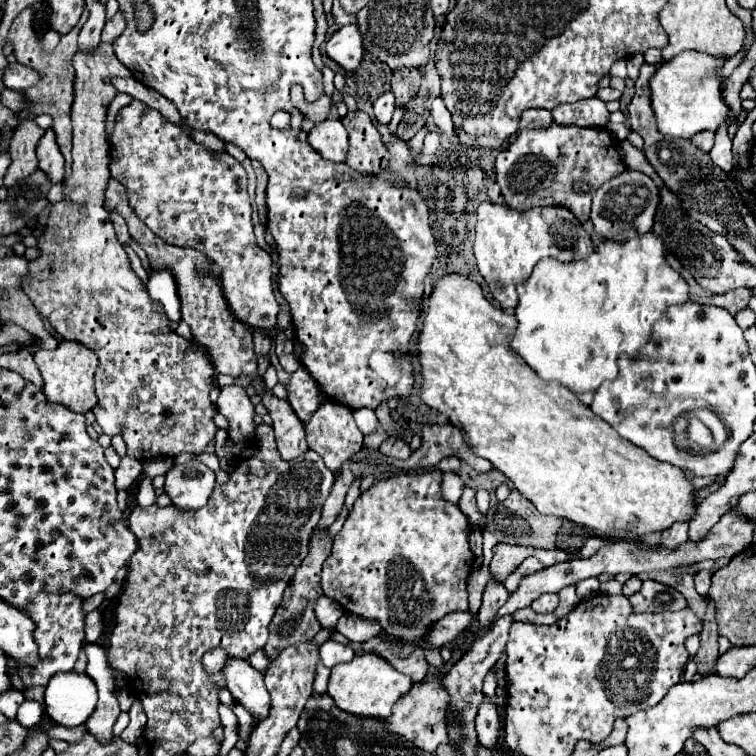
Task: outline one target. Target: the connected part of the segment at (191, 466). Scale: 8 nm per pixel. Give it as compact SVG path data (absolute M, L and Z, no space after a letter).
M188 460L184 464L176 464L166 472L166 494L172 498L172 504L182 510L202 508L216 484L214 472L198 462Z

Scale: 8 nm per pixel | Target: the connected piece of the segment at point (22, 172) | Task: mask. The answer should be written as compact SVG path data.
M22 122L10 140L10 150L8 154L12 156L12 164L8 166L8 172L4 176L4 186L10 188L12 184L24 180L38 168L36 160L36 146L38 140L42 138L44 130L36 122Z

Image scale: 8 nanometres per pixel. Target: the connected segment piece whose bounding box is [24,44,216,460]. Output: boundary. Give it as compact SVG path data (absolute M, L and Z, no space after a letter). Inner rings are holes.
M98 44L98 48L92 52L92 54L84 54L84 52L78 52L74 56L74 70L76 70L76 78L74 78L74 104L72 104L72 126L74 126L74 140L72 140L72 174L70 178L64 180L64 200L60 200L58 204L54 204L50 208L50 214L48 214L48 224L44 226L44 232L42 236L38 238L38 250L40 250L40 258L28 262L28 284L24 280L24 292L28 292L28 298L32 300L32 304L36 304L38 312L44 314L50 324L54 326L54 330L58 332L60 338L64 340L72 340L72 342L78 342L78 344L84 344L86 348L94 350L100 364L98 364L98 370L96 370L96 396L98 396L98 406L92 410L96 414L96 422L102 426L104 434L108 436L116 436L120 434L128 446L128 456L130 458L136 458L136 460L150 460L150 458L158 458L158 456L166 456L166 458L174 458L182 452L188 452L188 454L200 454L210 440L214 440L216 436L216 428L214 428L214 416L216 416L216 408L214 404L210 402L210 390L216 386L216 370L212 368L212 362L210 362L210 356L204 348L200 348L200 344L196 342L188 342L184 338L180 338L176 332L170 330L170 322L168 318L164 316L164 310L160 308L160 304L156 304L156 300L152 300L148 296L148 290L146 286L142 284L142 280L134 274L132 266L130 266L130 260L128 260L128 254L124 252L122 244L116 240L114 236L114 228L112 228L112 222L110 222L110 216L108 216L108 210L104 208L104 190L108 186L108 180L110 180L110 170L108 170L108 164L110 164L110 144L108 144L108 138L106 138L106 112L108 112L108 106L110 102L114 100L116 96L116 88L110 84L110 78L123 77L129 78L132 73L116 56L114 56L114 48L112 44Z

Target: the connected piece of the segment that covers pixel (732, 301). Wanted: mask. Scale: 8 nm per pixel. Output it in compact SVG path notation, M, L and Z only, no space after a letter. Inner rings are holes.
M738 288L738 290L732 290L732 292L728 292L728 294L718 294L718 296L710 296L710 298L700 298L700 302L712 304L712 306L720 306L720 308L728 310L732 316L736 316L738 310L742 310L742 308L748 306L750 298L752 298L750 288Z

